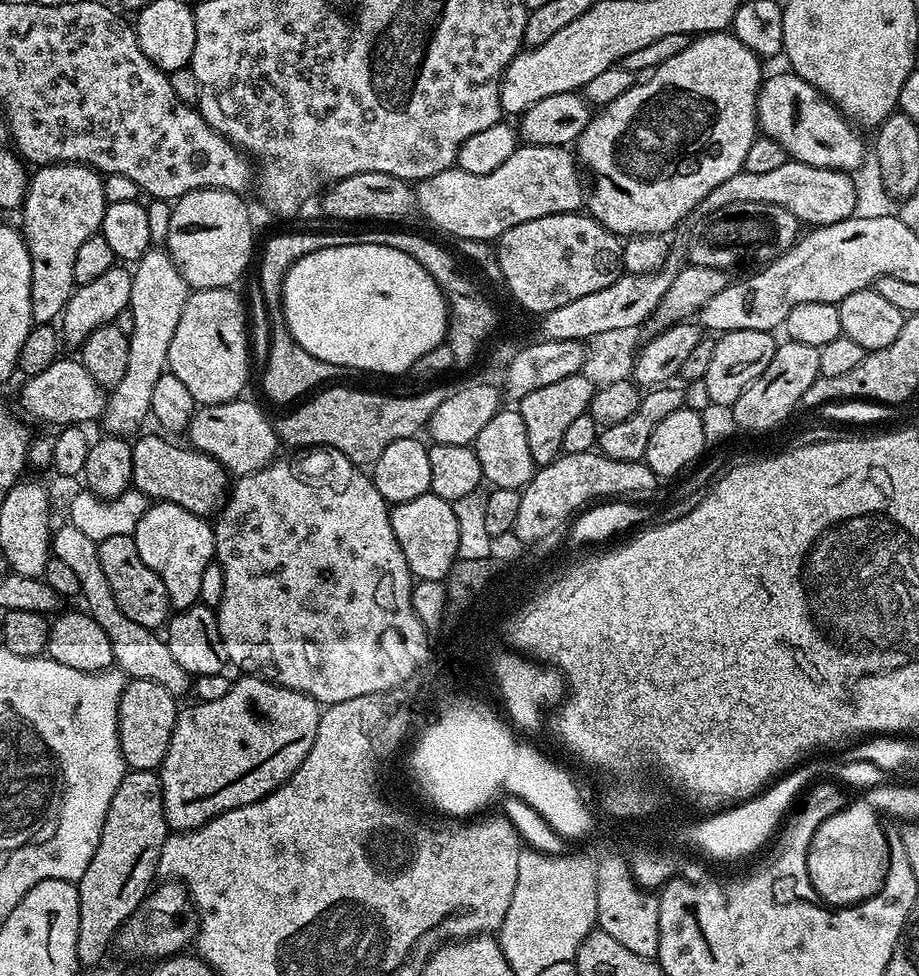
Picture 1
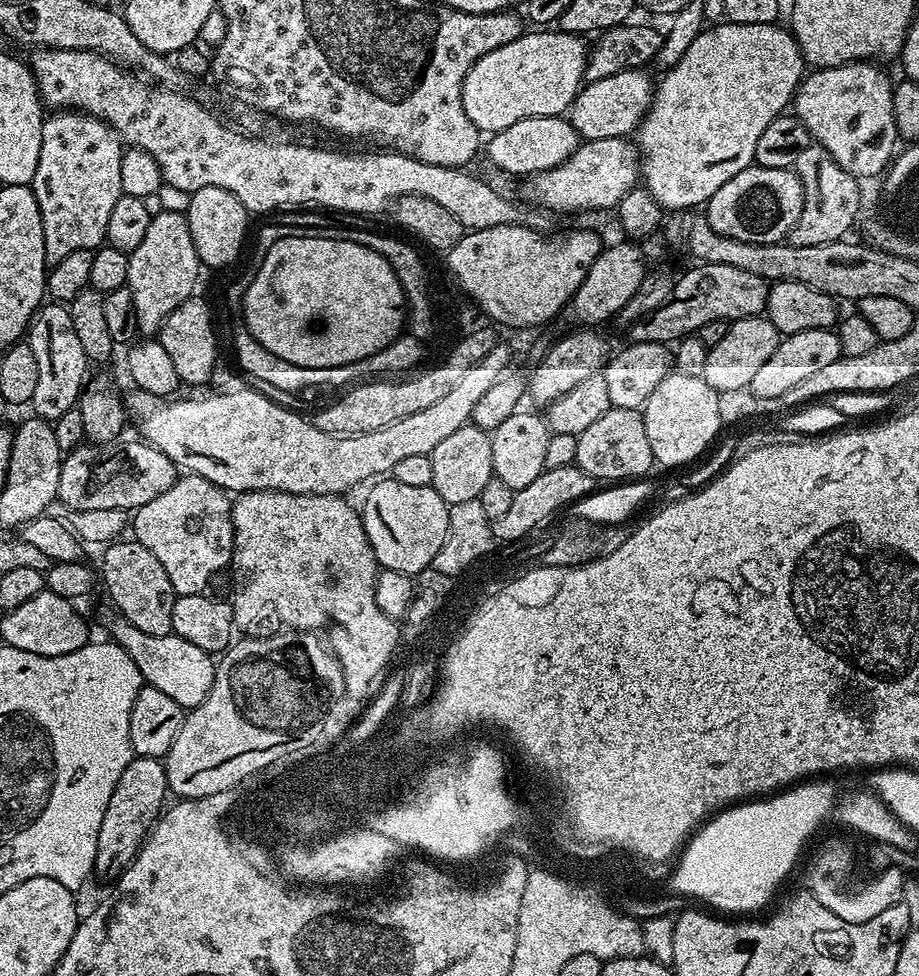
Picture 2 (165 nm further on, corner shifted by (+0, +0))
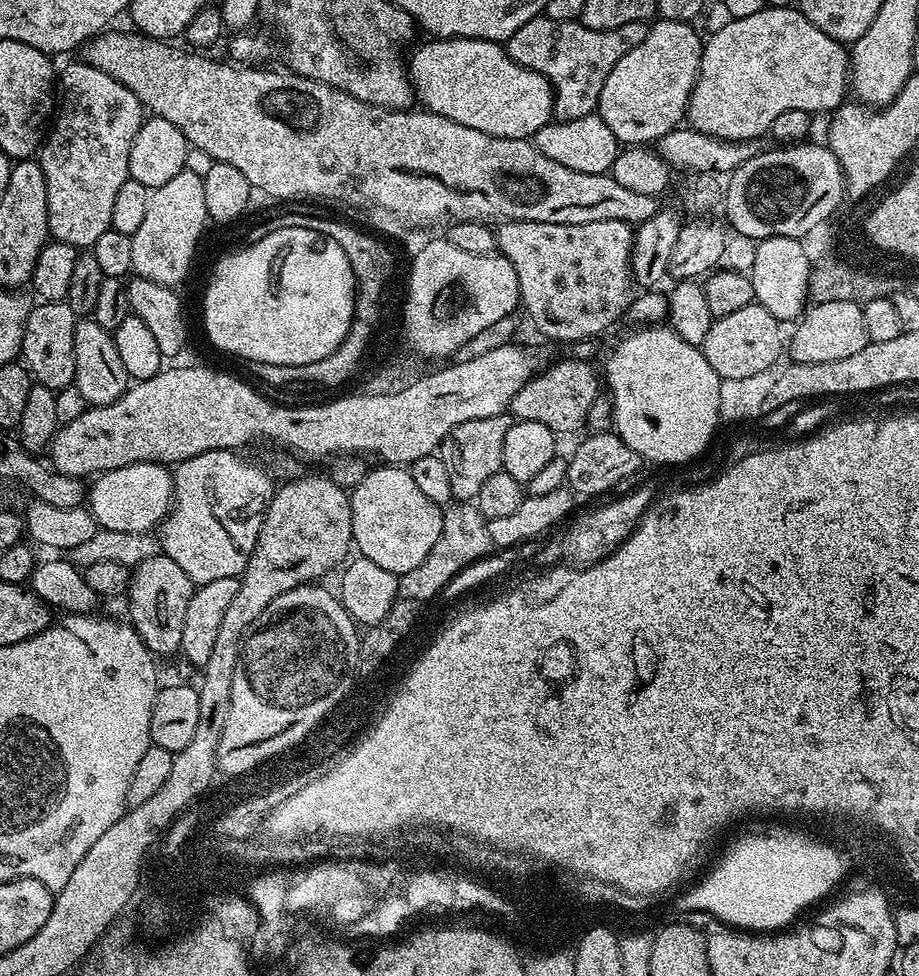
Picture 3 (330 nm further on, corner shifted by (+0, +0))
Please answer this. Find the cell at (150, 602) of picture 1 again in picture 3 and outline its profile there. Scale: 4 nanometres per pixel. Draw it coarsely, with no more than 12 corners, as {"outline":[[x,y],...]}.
{"outline":[[163,554],[132,569],[128,616],[153,656],[177,655],[191,578]]}

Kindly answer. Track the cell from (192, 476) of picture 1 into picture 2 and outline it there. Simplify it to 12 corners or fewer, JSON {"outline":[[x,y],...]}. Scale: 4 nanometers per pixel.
{"outline":[[143,439],[83,443],[60,462],[69,512],[135,510],[178,479]]}

